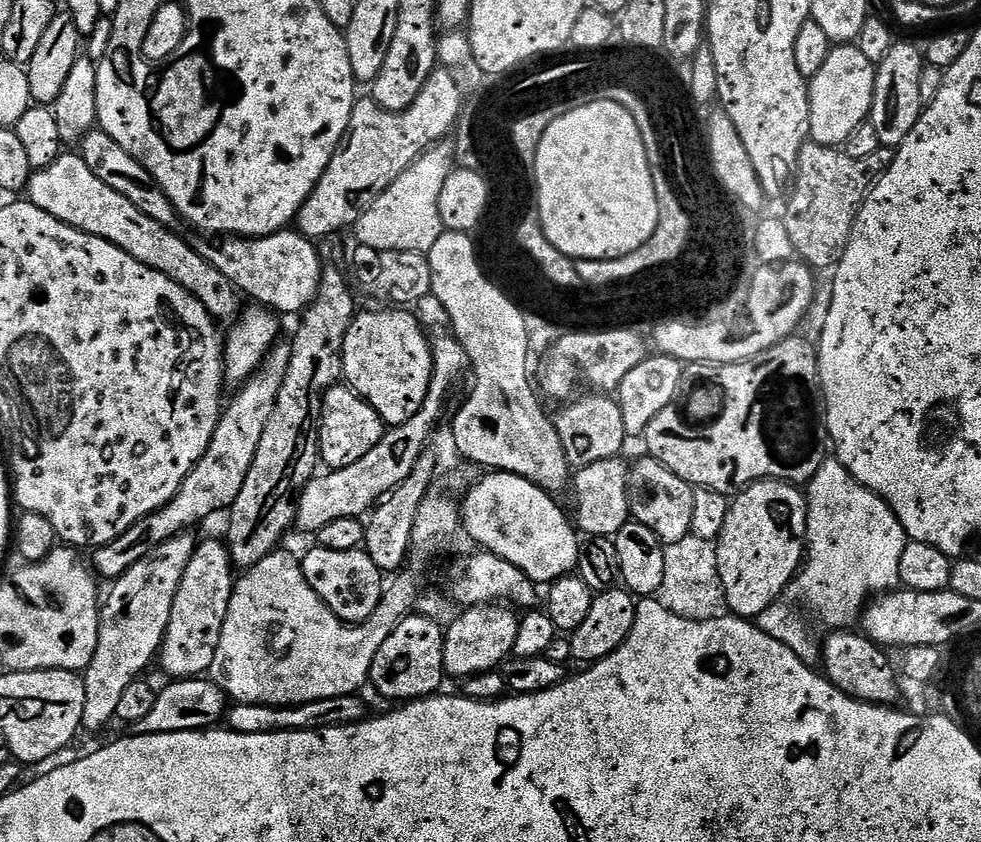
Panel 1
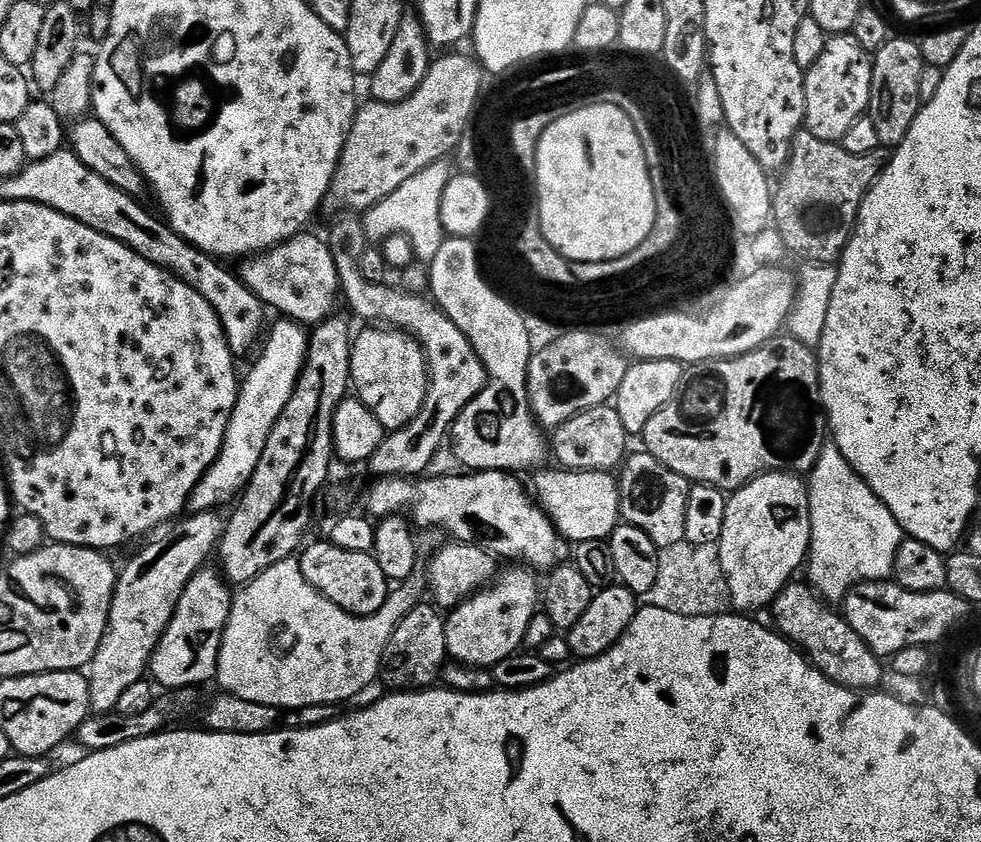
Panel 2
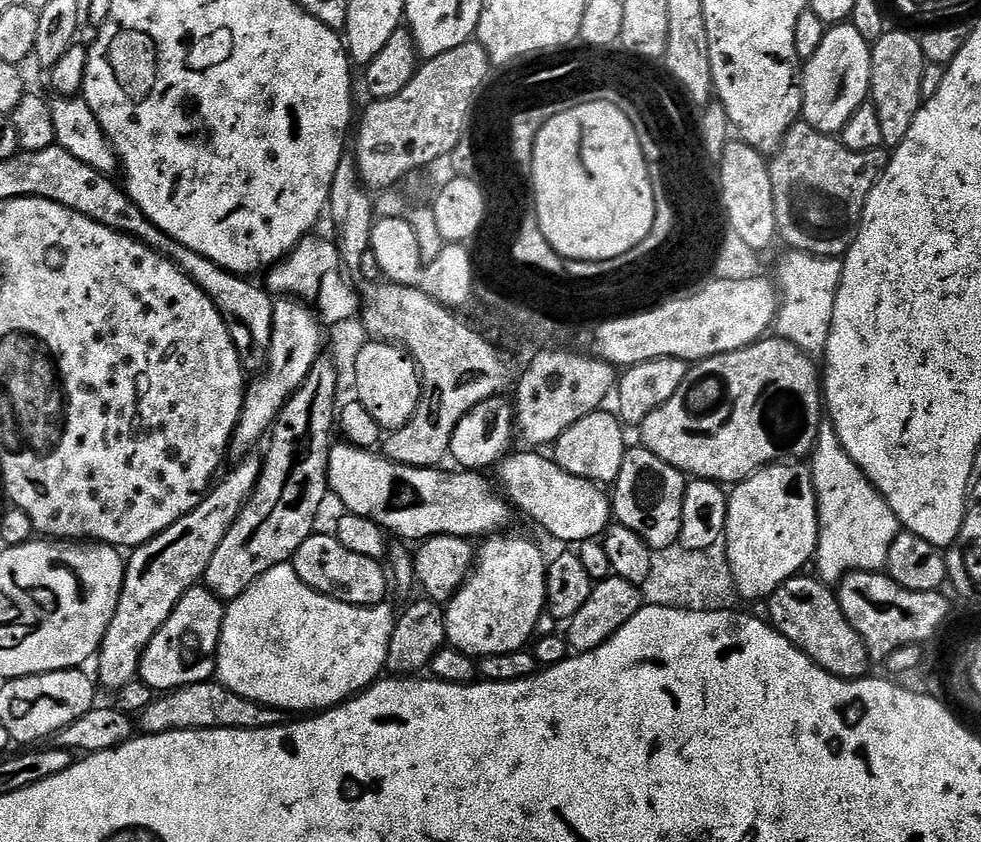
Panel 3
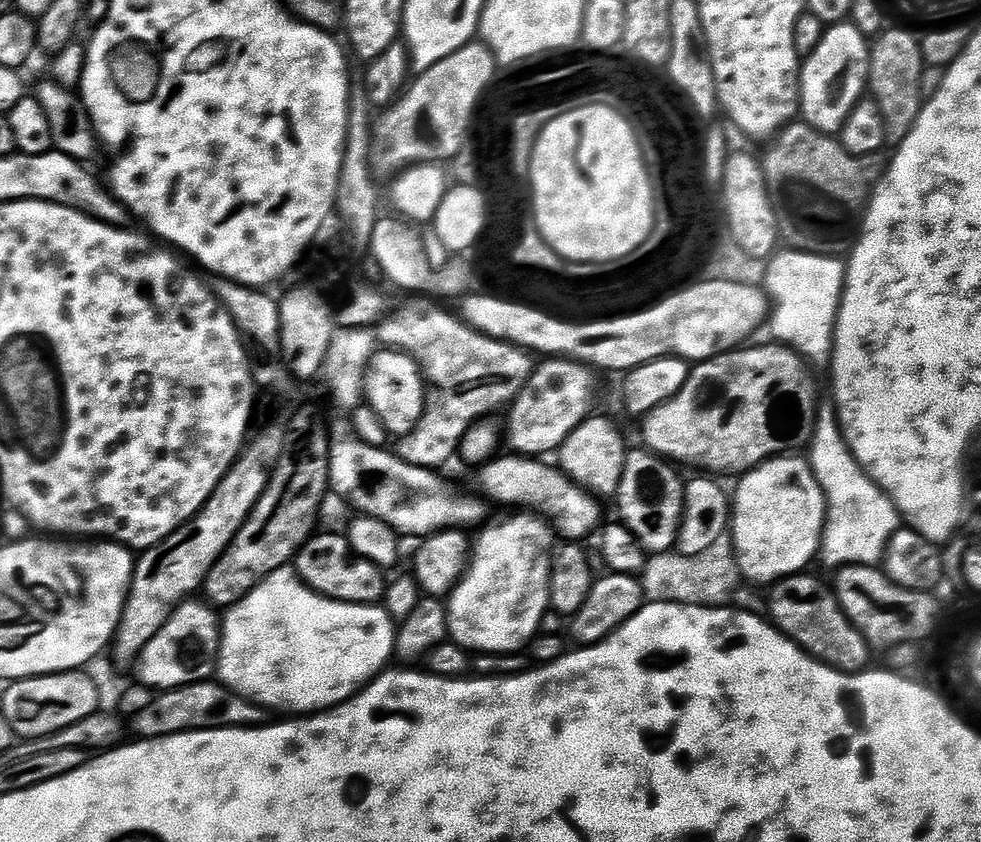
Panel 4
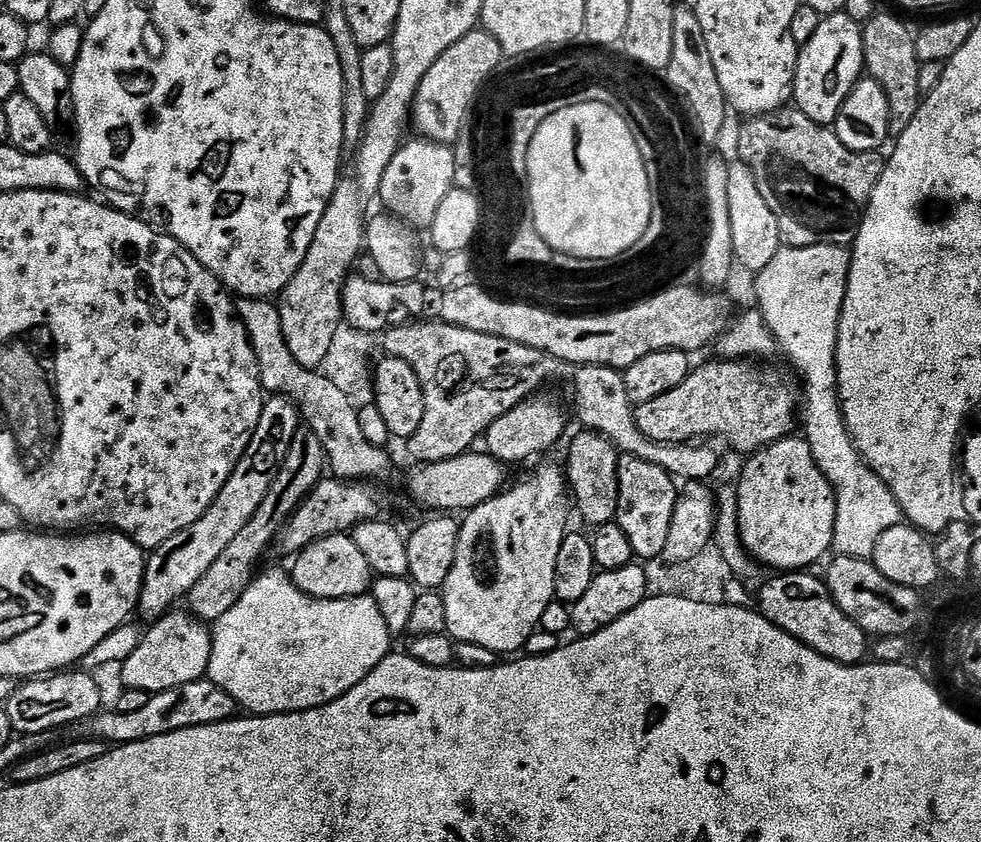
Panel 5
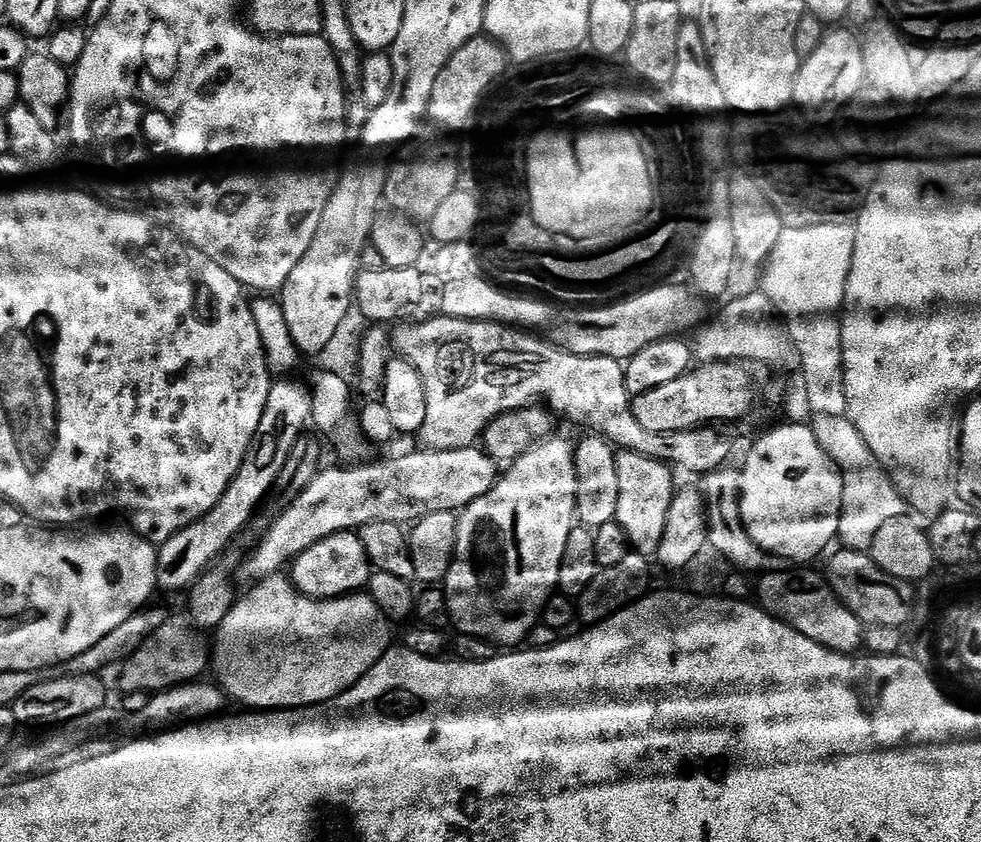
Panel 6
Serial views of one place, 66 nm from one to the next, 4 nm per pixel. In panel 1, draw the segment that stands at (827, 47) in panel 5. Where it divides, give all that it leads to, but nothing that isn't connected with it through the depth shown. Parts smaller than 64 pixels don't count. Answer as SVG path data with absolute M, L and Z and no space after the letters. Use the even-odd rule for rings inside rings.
M855 43L833 47L822 70L808 80L808 101L810 102L811 143L827 148L840 148L848 141L850 134L858 130L871 117L876 65L862 54Z

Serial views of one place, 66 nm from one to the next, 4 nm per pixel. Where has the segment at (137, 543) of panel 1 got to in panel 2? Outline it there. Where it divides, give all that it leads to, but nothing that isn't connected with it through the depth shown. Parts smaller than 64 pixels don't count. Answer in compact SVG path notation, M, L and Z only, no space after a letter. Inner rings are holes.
M280 318L277 321L273 328L271 325L267 329L264 349L263 344L259 349L260 357L253 362L252 369L245 376L243 373L239 381L236 405L230 414L220 453L198 486L194 486L186 505L189 513L218 510L222 504L231 505L239 497L258 466L258 458L262 458L262 450L266 448L266 438L270 438L274 422L296 389L296 382L306 360L309 333L305 325L297 324L291 318Z

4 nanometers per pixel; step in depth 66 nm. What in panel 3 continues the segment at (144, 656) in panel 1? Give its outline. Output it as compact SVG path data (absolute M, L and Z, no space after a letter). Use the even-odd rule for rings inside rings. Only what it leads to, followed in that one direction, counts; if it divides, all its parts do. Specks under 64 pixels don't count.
M259 455L243 457L237 463L240 465L224 481L221 479L201 499L199 506L190 510L190 514L178 518L174 526L140 545L127 557L122 594L98 653L101 685L104 683L109 690L115 690L137 679L146 646L154 634L158 634L166 618L170 618L181 598L203 581L210 558L214 558L214 550L218 550L222 538L226 538L226 530L234 526L242 506L258 482L261 463Z

